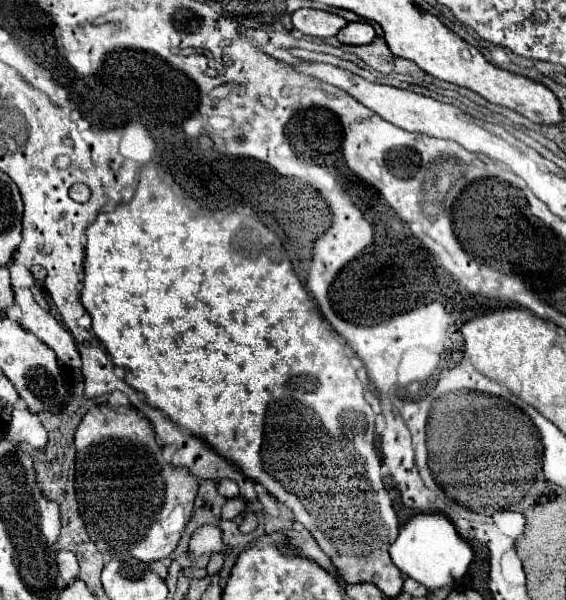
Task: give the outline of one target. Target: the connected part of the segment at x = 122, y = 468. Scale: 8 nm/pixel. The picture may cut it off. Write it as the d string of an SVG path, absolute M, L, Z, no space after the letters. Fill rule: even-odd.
M94 406L86 412L74 434L76 444L76 494L80 514L84 518L88 536L102 554L132 556L142 562L156 562L168 558L178 546L184 528L192 516L198 492L198 480L190 470L170 466L156 442L150 420L136 408L124 406Z

